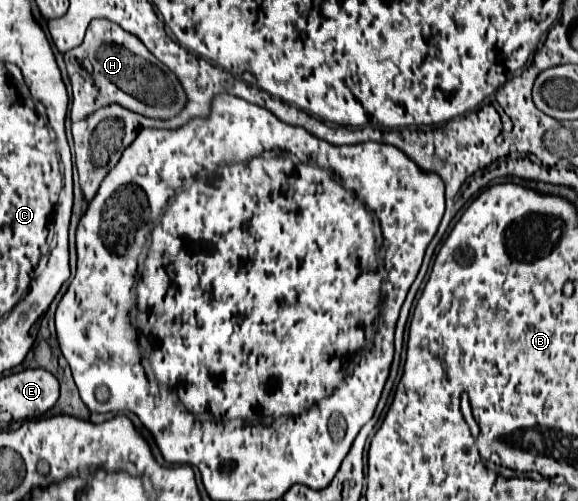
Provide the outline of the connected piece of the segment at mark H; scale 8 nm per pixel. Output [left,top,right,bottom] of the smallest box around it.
[64,19,186,123]

